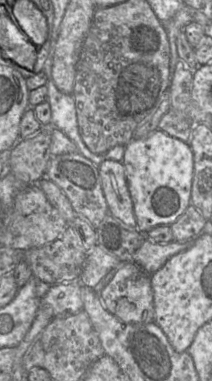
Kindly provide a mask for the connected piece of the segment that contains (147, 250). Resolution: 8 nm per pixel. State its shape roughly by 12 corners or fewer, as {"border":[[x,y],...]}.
{"border":[[145,238],[132,261],[147,274],[157,272],[169,258],[193,241],[157,244]]}

